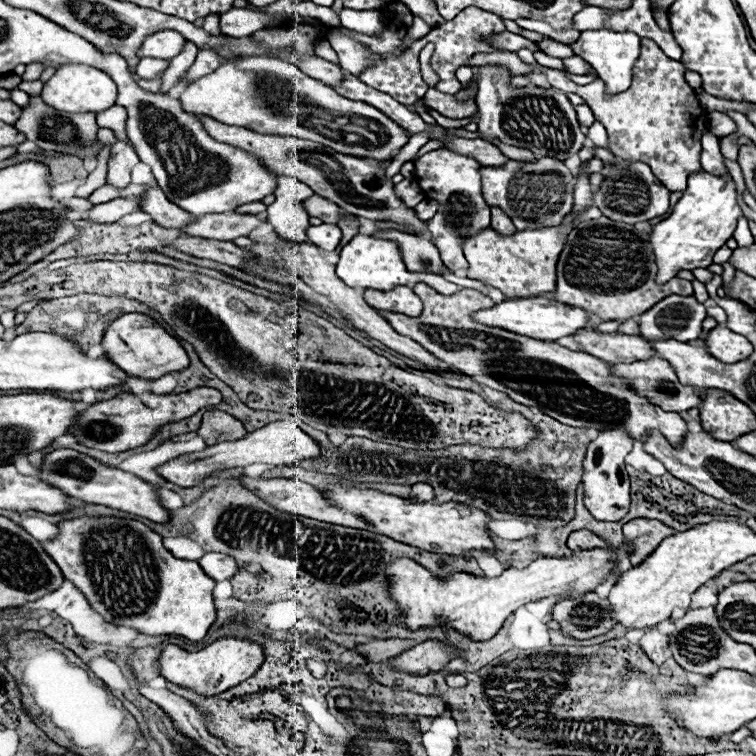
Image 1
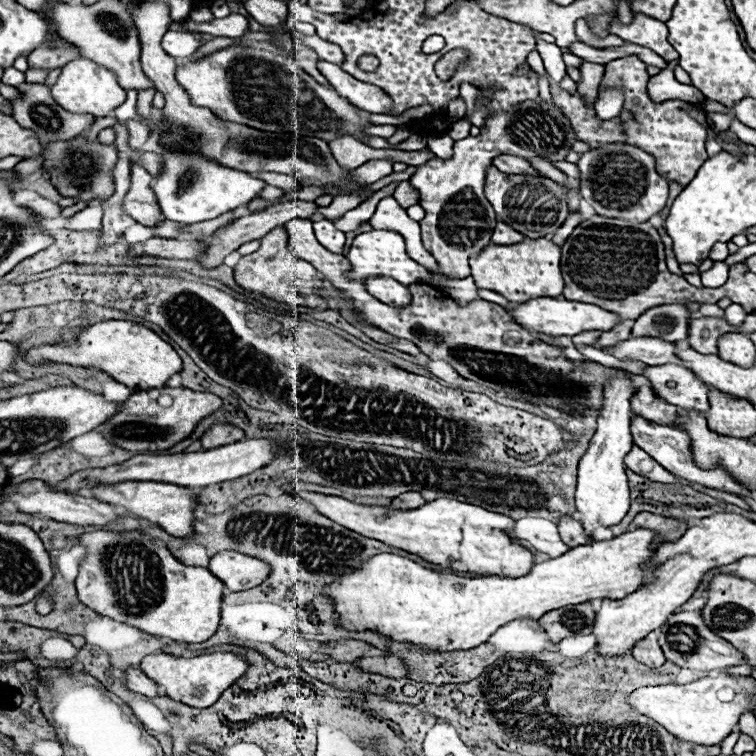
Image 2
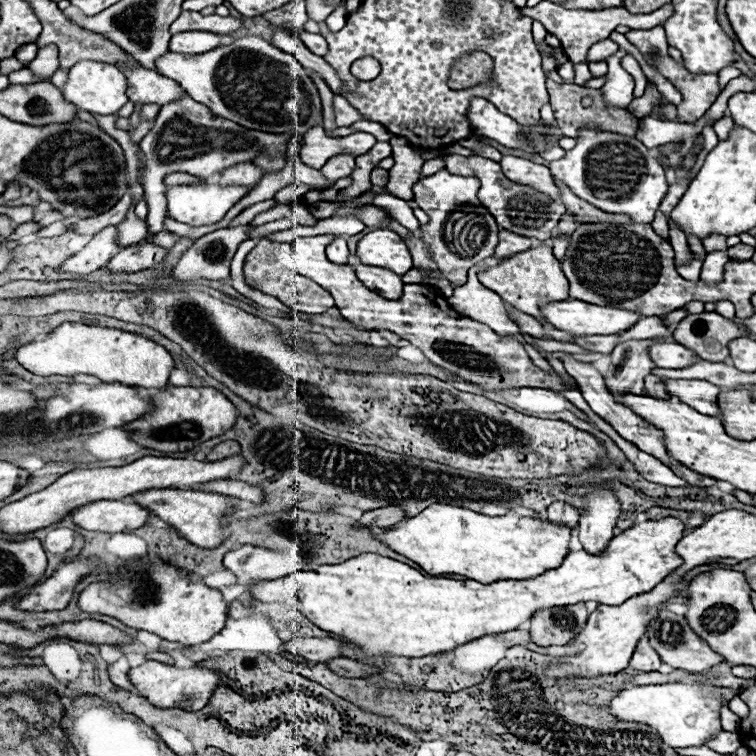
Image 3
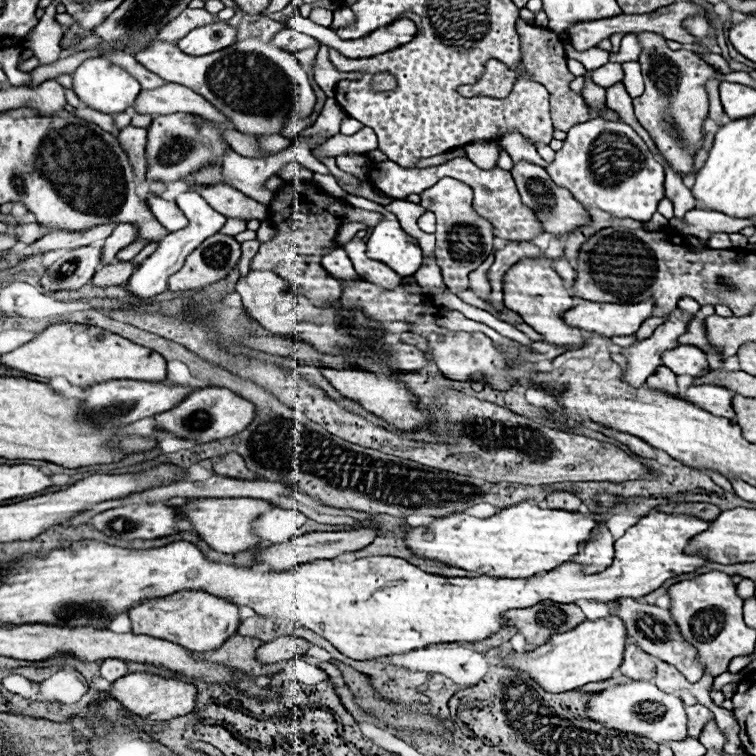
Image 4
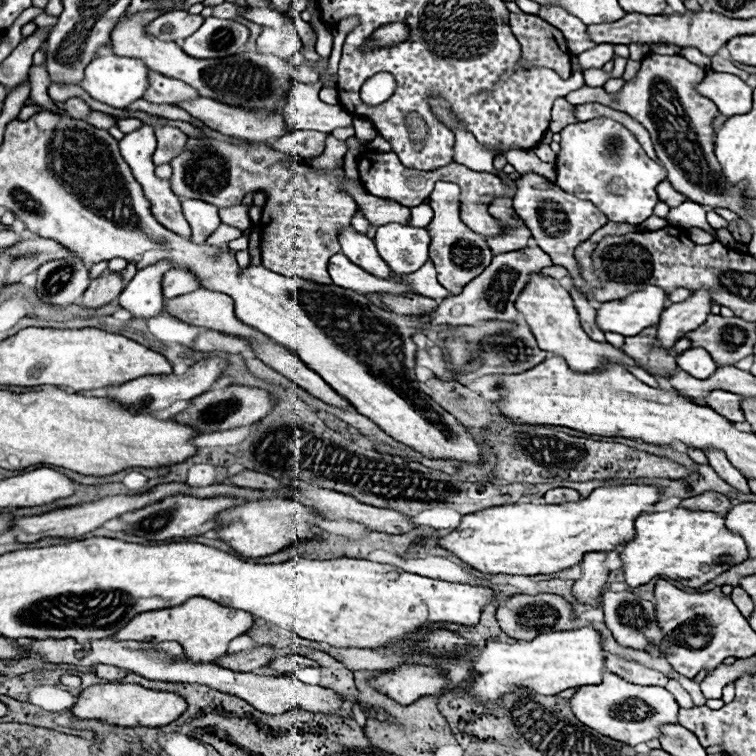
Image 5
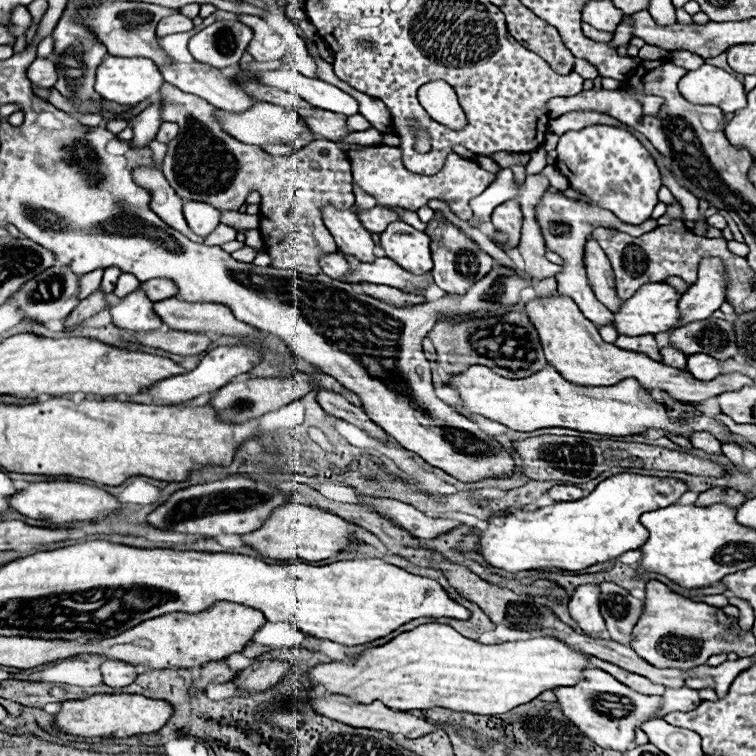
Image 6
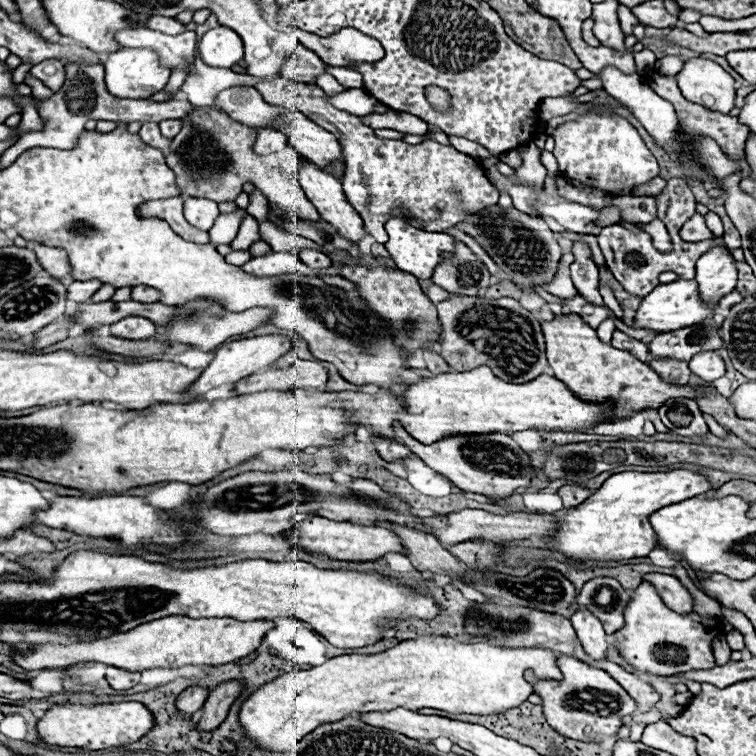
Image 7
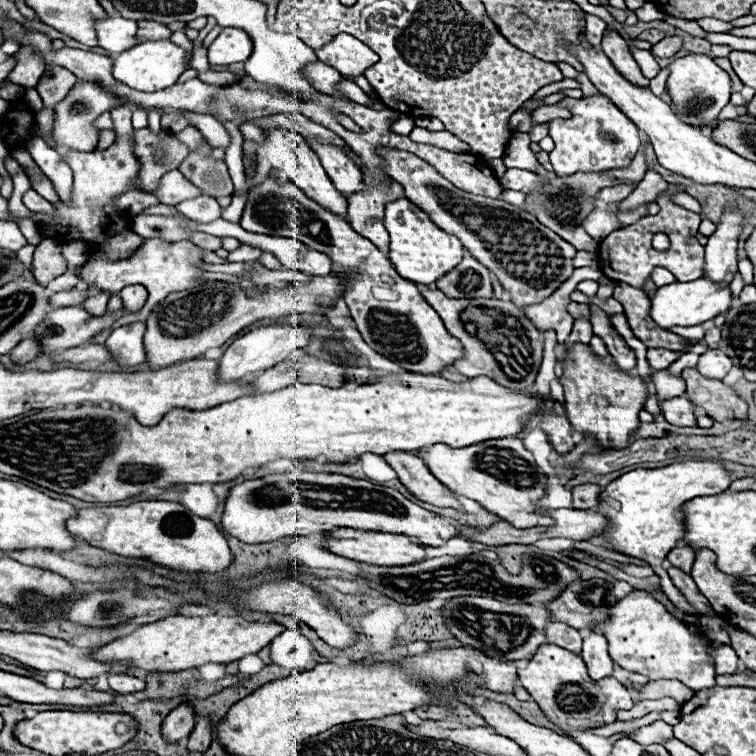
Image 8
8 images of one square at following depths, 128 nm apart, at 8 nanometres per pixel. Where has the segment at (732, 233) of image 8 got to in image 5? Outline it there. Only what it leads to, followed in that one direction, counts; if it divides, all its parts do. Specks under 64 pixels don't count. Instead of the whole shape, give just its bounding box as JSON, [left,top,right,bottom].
[656,292,712,352]

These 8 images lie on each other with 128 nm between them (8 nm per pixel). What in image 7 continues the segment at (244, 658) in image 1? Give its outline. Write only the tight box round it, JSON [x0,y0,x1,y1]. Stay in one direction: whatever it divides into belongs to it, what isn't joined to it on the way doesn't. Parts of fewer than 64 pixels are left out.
[38,702,154,750]

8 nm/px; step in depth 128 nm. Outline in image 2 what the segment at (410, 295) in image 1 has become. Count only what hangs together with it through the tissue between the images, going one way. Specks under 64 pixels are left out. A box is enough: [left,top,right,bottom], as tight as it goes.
[366,276,412,308]

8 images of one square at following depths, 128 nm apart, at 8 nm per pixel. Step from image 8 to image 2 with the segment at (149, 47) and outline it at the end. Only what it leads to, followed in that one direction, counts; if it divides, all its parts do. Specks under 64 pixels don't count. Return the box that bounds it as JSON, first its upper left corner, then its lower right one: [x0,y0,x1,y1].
[50,58,126,118]

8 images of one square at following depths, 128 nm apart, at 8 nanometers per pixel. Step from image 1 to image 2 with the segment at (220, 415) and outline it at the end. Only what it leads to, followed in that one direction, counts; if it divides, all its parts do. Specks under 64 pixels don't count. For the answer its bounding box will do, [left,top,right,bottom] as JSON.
[200,424,244,448]

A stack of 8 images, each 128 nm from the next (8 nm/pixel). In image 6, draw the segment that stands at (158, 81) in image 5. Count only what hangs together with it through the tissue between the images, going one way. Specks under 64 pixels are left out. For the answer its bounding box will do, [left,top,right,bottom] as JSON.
[160,82,354,274]

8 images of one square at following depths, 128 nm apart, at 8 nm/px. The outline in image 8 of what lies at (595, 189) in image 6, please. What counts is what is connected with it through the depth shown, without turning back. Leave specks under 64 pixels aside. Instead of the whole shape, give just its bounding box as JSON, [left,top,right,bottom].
[550,96,640,176]

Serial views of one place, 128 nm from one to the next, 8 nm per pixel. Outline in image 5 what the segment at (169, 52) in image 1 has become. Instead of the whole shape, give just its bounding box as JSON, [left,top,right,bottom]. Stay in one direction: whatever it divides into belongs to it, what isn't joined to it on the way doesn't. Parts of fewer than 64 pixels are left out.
[182,16,250,58]

